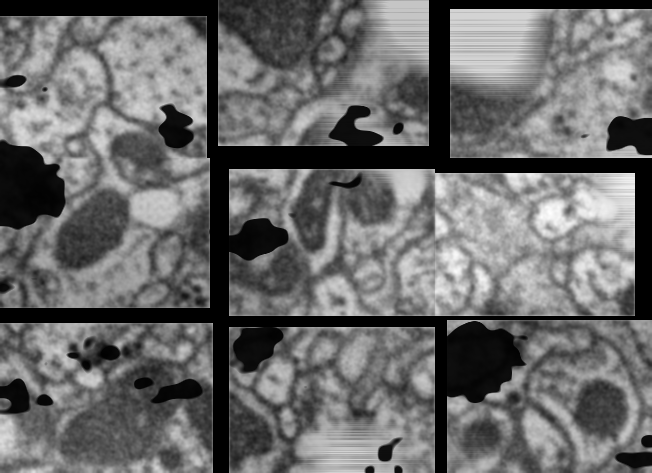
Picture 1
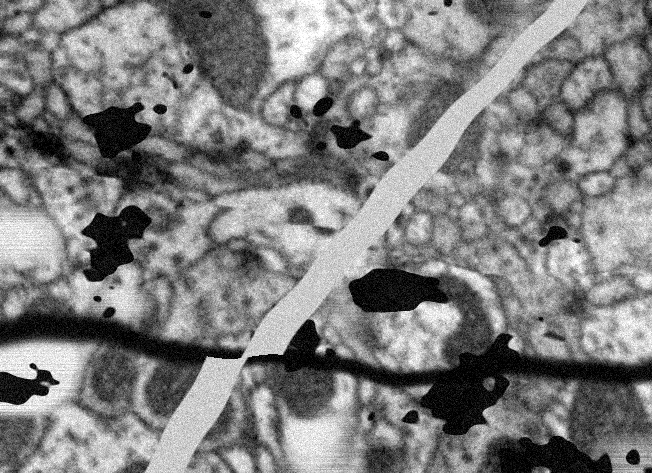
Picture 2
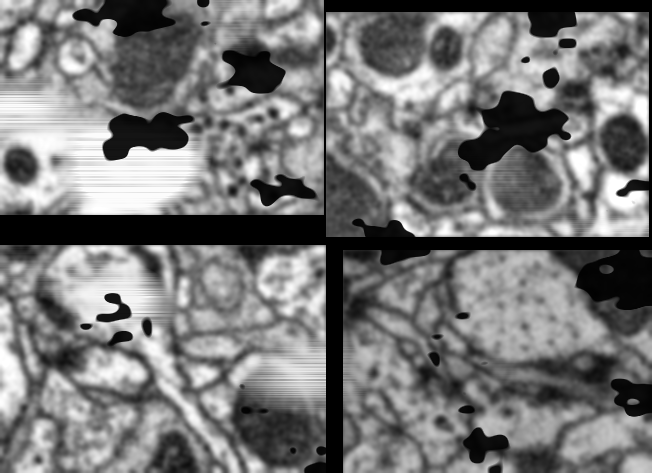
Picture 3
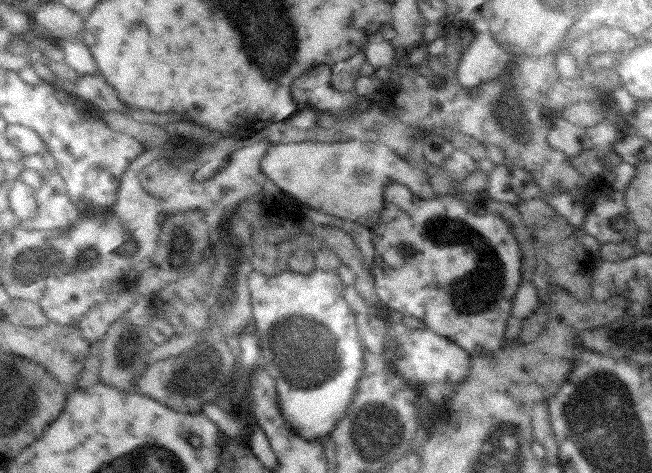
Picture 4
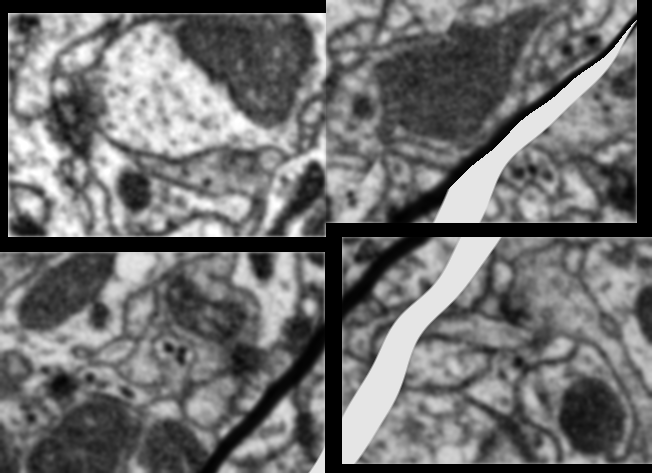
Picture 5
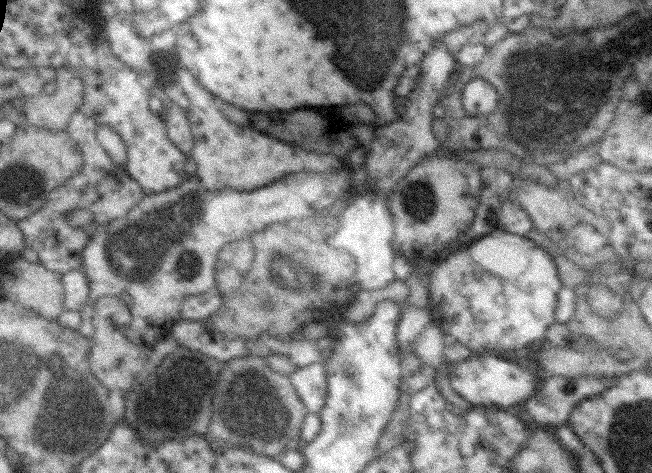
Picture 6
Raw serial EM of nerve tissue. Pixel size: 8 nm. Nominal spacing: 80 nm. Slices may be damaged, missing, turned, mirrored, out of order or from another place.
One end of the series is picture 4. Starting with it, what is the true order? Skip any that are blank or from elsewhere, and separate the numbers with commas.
4, 2, 3, 6, 5, 1

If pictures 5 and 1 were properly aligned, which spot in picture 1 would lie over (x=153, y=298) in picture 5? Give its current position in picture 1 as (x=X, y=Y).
(x=178, y=244)

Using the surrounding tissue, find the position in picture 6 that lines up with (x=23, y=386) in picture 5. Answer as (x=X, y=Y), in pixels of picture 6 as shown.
(x=120, y=335)

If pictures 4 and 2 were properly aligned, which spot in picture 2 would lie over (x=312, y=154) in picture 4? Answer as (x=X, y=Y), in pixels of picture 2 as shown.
(x=250, y=202)

